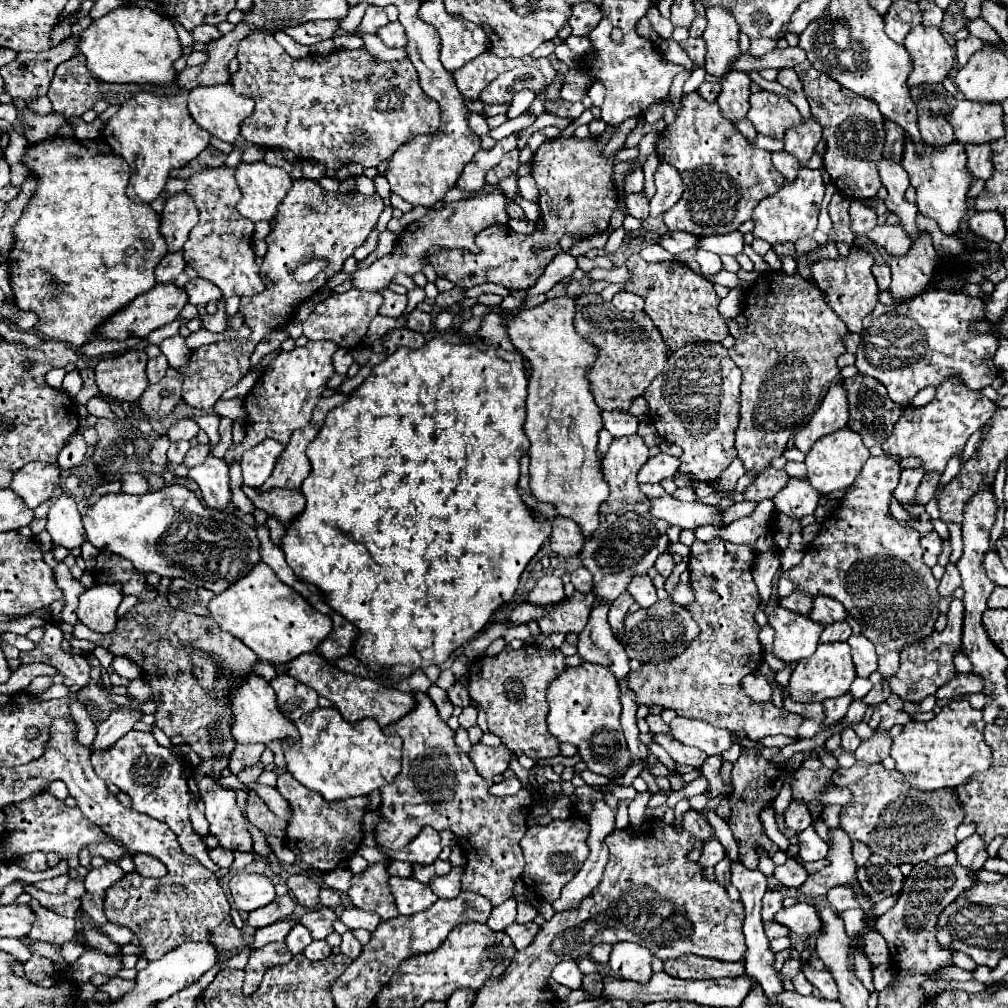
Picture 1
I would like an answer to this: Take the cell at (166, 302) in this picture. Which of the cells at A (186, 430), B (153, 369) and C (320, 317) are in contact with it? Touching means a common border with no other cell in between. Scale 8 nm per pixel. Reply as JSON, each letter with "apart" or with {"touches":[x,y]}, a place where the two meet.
{"A":"apart","B":"apart","C":"apart"}

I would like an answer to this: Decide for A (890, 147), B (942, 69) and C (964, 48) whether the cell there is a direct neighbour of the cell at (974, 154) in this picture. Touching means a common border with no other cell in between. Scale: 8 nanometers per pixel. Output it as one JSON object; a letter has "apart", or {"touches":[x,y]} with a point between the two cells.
{"A":"apart","B":"apart","C":"apart"}

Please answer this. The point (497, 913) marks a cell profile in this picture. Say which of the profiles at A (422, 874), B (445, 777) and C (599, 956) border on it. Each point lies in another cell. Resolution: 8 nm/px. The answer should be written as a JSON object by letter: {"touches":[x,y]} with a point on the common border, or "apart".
{"A":"apart","B":{"touches":[503,901]},"C":"apart"}

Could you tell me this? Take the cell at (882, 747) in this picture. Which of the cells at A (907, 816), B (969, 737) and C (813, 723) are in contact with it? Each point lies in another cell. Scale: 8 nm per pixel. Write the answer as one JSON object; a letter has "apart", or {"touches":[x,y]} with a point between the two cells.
{"A":{"touches":[868,762]},"B":{"touches":[890,746]},"C":"apart"}

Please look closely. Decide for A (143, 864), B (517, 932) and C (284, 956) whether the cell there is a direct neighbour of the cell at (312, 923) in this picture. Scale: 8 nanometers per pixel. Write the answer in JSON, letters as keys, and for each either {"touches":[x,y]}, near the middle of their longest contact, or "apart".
{"A":"apart","B":"apart","C":"apart"}

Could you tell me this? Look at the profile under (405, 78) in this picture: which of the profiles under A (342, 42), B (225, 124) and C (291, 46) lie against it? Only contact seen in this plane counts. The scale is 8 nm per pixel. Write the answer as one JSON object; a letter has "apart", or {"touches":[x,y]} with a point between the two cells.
{"A":{"touches":[348,48]},"B":{"touches":[250,97]},"C":{"touches":[287,52]}}

